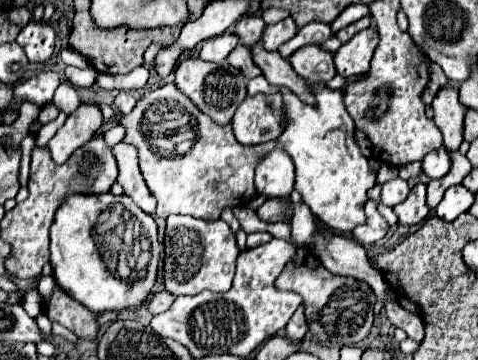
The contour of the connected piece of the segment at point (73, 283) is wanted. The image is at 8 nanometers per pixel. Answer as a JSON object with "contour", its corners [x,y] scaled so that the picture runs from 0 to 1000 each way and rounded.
{"contour":[[[209,536],[209,542],[146,542],[146,553],[138,547],[121,586],[117,586],[117,603],[113,603],[113,619],[105,631],[105,736],[113,747],[113,775],[117,786],[142,814],[151,819],[159,836],[167,836],[176,853],[184,853],[188,864],[197,869],[218,869],[218,864],[255,864],[255,858],[280,858],[289,853],[297,836],[305,836],[305,825],[318,814],[318,797],[322,797],[322,781],[326,781],[326,742],[331,742],[331,725],[335,725],[335,675],[331,675],[331,636],[326,636],[326,614],[318,608],[318,597],[305,597],[301,586],[293,586],[289,575],[276,575],[272,564],[272,581],[276,581],[276,597],[289,597],[293,619],[297,619],[297,647],[310,653],[314,675],[318,675],[318,714],[314,714],[314,731],[310,731],[310,747],[305,747],[305,769],[301,775],[285,775],[285,781],[259,781],[259,775],[247,775],[238,769],[222,742],[218,742],[218,725],[213,725],[213,708],[205,697],[205,681],[197,669],[197,625],[205,614],[205,597],[226,581],[230,569],[238,564],[251,564],[255,547],[243,547],[234,536]]]}

